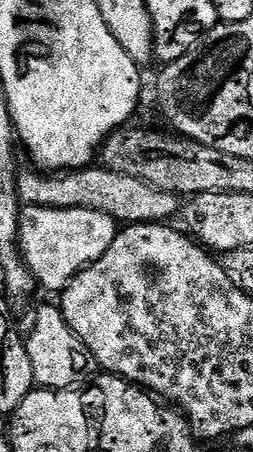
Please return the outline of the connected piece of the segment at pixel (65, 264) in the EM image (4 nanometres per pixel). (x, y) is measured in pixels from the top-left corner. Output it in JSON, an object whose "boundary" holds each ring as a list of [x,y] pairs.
{"boundary":[[[28,204],[20,214],[18,249],[28,270],[34,275],[37,287],[58,294],[69,286],[77,272],[101,258],[104,250],[112,246],[119,231],[118,221],[100,210],[45,208]]]}

